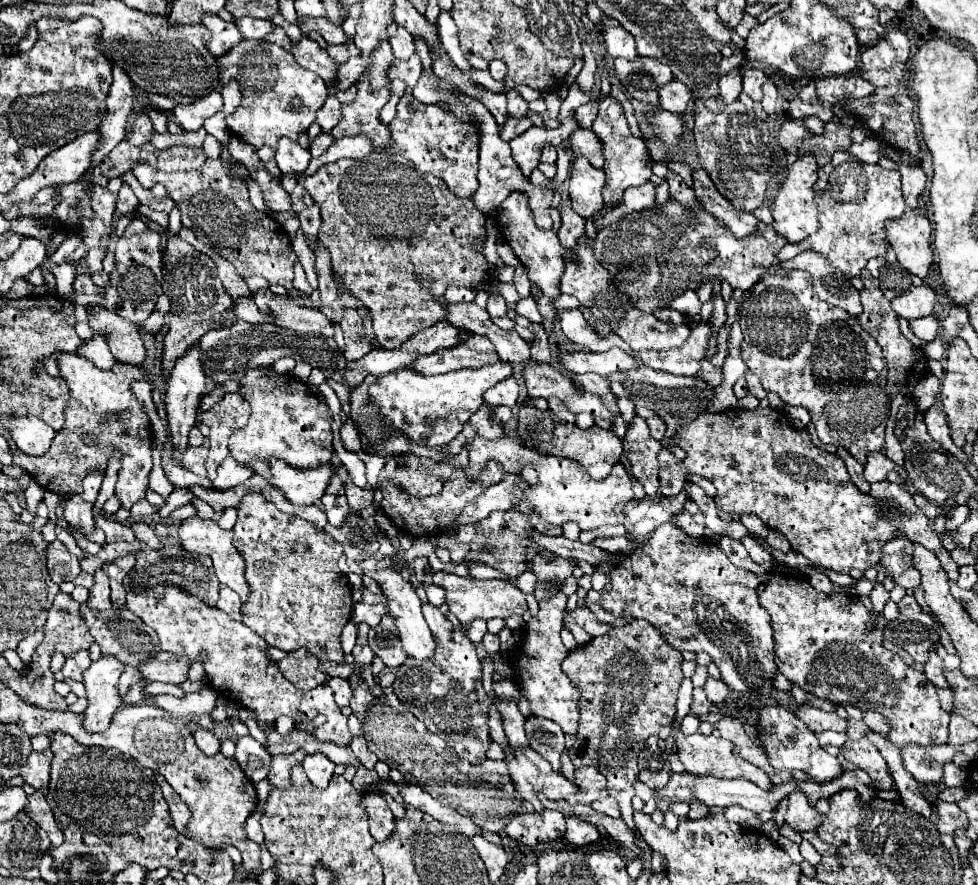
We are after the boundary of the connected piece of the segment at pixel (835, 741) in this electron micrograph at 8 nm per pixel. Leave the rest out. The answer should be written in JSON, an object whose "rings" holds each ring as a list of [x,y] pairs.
{"rings":[[[822,732],[818,736],[818,740],[832,756],[838,756],[840,754],[840,746],[846,742],[846,734],[844,732]]]}

